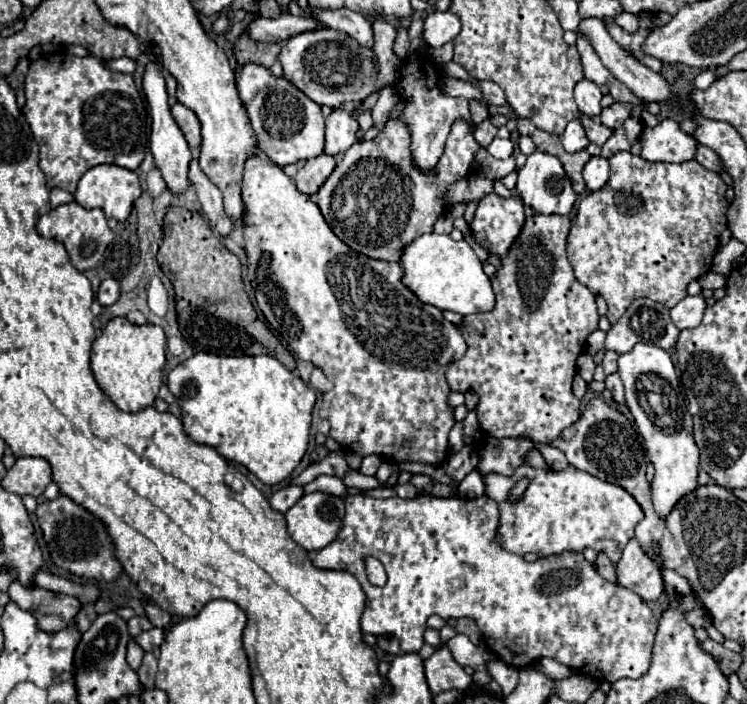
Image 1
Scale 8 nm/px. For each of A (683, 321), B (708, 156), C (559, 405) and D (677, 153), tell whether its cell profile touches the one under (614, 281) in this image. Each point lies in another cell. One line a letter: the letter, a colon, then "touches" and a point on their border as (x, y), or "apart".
A: touches (678, 301)
B: touches (704, 167)
C: touches (572, 265)
D: touches (661, 161)

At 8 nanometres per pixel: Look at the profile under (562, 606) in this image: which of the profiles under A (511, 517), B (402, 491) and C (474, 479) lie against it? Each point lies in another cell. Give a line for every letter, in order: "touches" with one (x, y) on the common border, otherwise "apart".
A: touches (497, 526)
B: touches (407, 498)
C: touches (468, 497)

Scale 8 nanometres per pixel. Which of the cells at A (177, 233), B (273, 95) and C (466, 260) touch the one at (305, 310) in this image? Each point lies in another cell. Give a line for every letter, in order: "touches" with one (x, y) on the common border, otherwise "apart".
A: touches (291, 352)
B: touches (269, 158)
C: touches (413, 292)

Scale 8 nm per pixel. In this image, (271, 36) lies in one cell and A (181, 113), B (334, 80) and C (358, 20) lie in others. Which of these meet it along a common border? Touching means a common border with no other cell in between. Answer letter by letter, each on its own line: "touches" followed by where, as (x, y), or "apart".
A: apart
B: touches (303, 32)
C: touches (320, 20)

